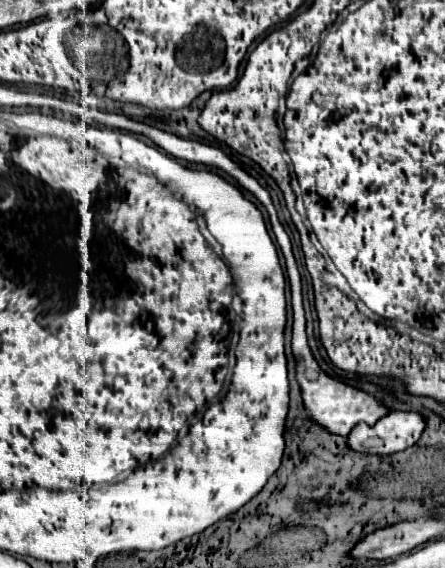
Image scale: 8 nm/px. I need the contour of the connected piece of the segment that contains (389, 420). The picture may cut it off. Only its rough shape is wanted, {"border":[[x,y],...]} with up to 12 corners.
{"border":[[393,411],[373,427],[357,425],[353,451],[391,455],[413,447],[427,421]]}

